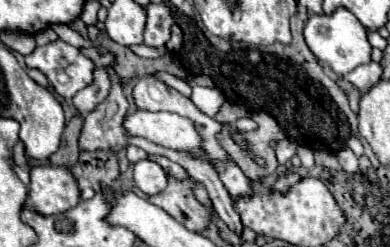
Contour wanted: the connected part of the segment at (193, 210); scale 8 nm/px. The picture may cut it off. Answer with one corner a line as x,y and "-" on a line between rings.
168,177
168,187
160,191
158,195
148,197
152,205
162,207
170,217
174,217
178,223
192,231
202,231
212,223
212,215
208,209
204,209
194,197
192,197
192,185
194,181
188,179
184,183

